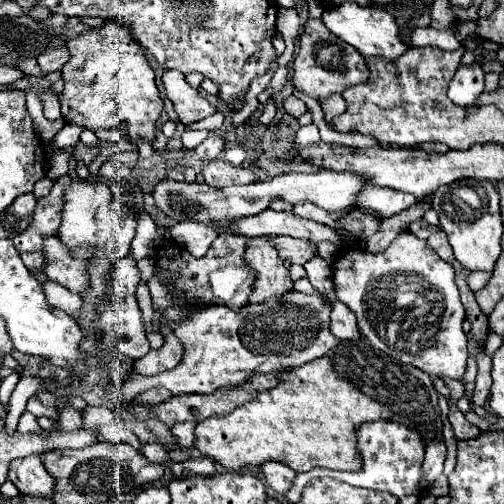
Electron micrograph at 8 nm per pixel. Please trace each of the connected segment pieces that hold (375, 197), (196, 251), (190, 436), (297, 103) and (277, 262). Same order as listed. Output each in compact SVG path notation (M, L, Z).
M368 186L366 190L362 190L362 194L358 194L356 206L370 208L370 210L378 212L382 218L388 218L388 216L394 216L394 214L406 210L414 202L416 202L416 196L410 196L406 192Z
M194 220L190 222L180 222L170 228L172 240L178 242L186 252L190 252L194 258L200 258L206 254L214 238L218 236L208 224L198 224Z
M176 424L172 436L176 438L176 446L182 450L194 448L194 426L196 424Z
M286 98L284 100L284 112L290 114L292 118L300 118L306 114L306 104L300 98Z
M270 238L250 240L244 258L258 272L258 280L250 296L250 304L262 304L270 296L284 296L294 290L294 282L288 270L284 268L284 262L276 254Z

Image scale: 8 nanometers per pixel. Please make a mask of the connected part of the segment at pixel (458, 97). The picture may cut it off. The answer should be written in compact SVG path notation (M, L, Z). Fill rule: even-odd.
M478 62L474 64L460 64L450 88L448 88L448 98L458 104L458 106L470 106L484 90L484 70Z

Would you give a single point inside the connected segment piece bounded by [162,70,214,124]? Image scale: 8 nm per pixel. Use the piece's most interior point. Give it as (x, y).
(191, 107)

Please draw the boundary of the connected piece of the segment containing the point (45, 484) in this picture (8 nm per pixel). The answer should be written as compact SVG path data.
M28 456L26 460L14 460L10 466L8 480L14 482L22 496L48 498L54 496L54 478L46 472L38 456Z

